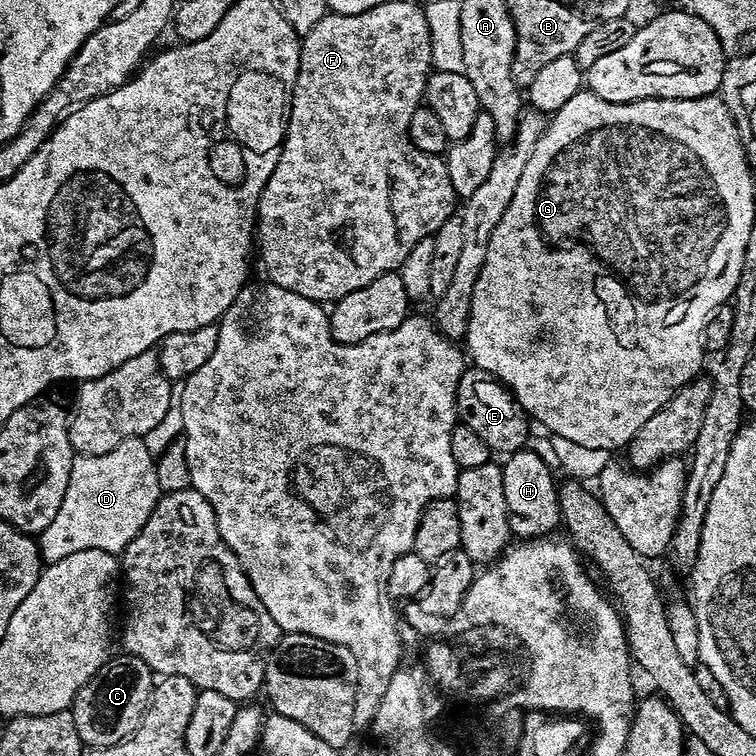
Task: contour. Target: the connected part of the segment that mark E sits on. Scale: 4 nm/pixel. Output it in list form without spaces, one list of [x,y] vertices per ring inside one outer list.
[[[475,366],[465,367],[456,391],[456,415],[459,423],[470,426],[493,454],[511,454],[521,451],[528,440],[529,417],[518,401],[512,397],[503,382],[494,374]]]

